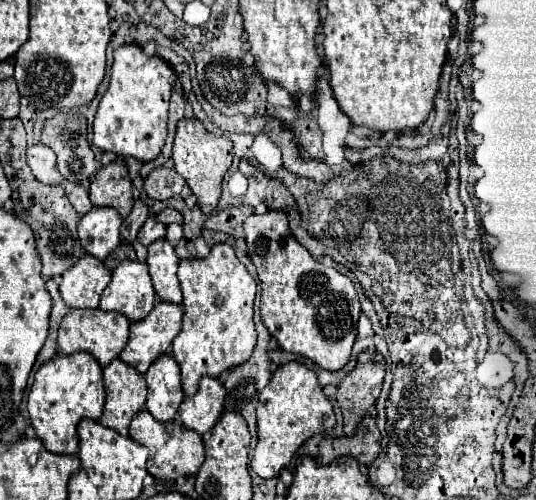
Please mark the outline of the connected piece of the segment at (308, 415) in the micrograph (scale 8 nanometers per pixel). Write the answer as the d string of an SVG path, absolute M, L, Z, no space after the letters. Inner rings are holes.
M290 361L272 375L270 383L258 397L258 443L252 457L252 471L262 479L276 477L294 457L298 447L314 433L328 435L334 425L334 409L326 395L322 393L316 373L298 361Z

